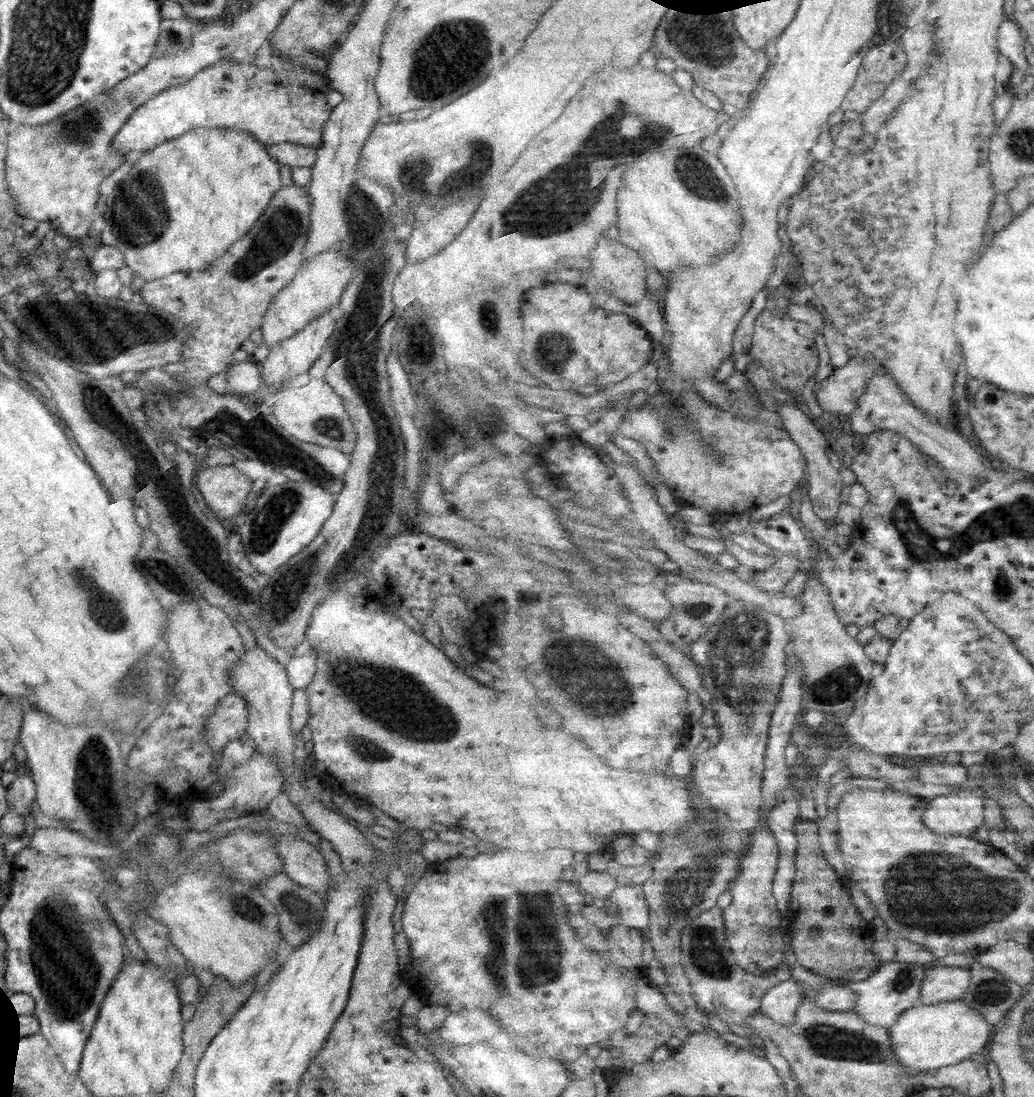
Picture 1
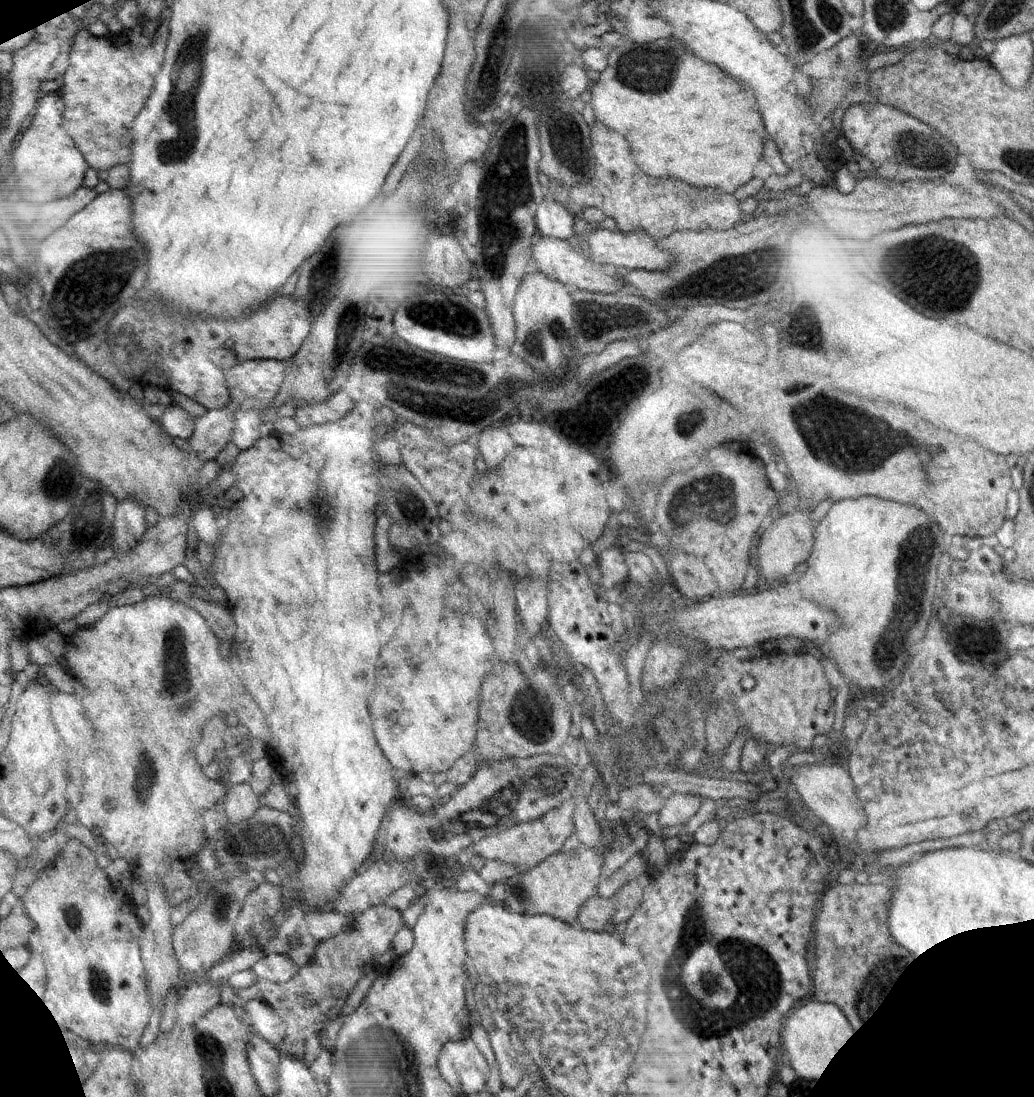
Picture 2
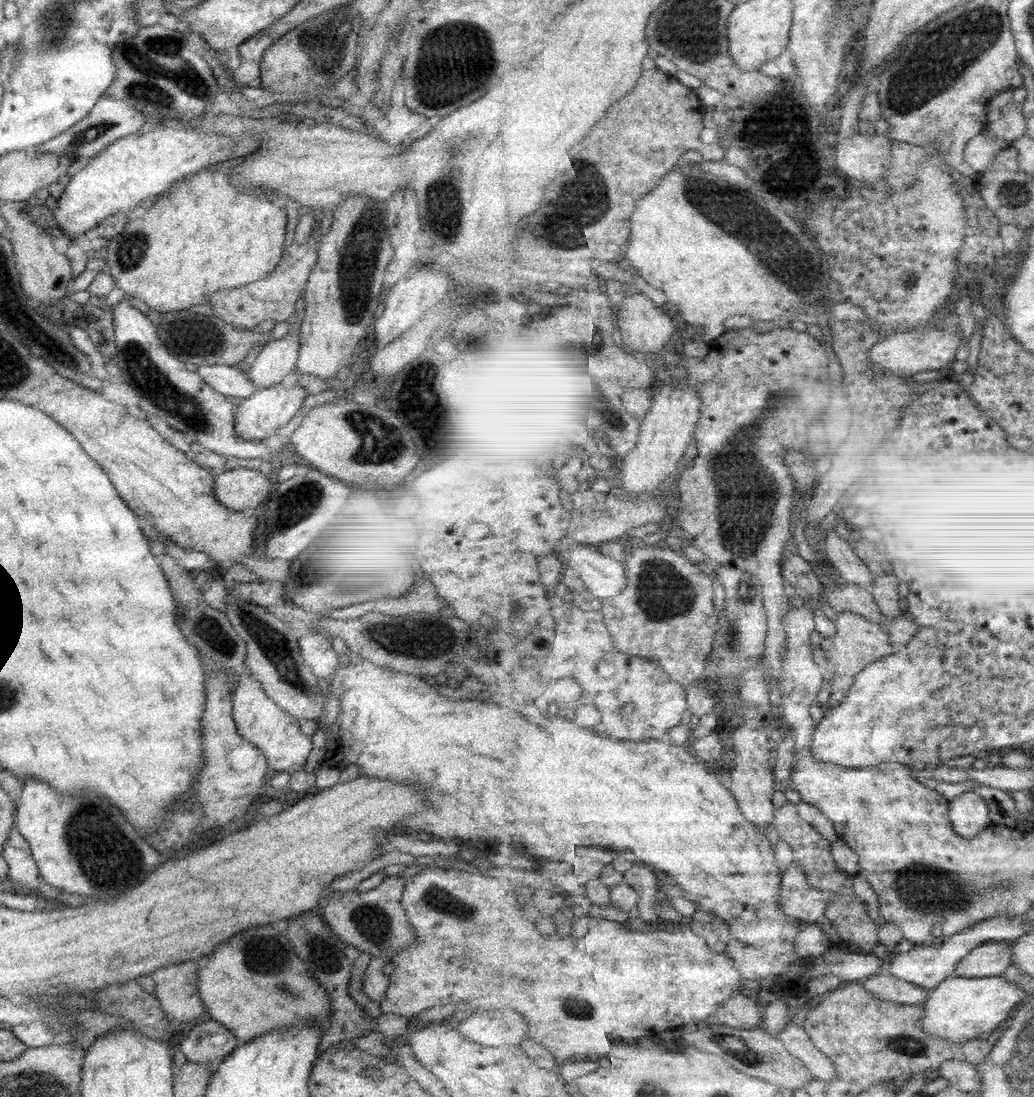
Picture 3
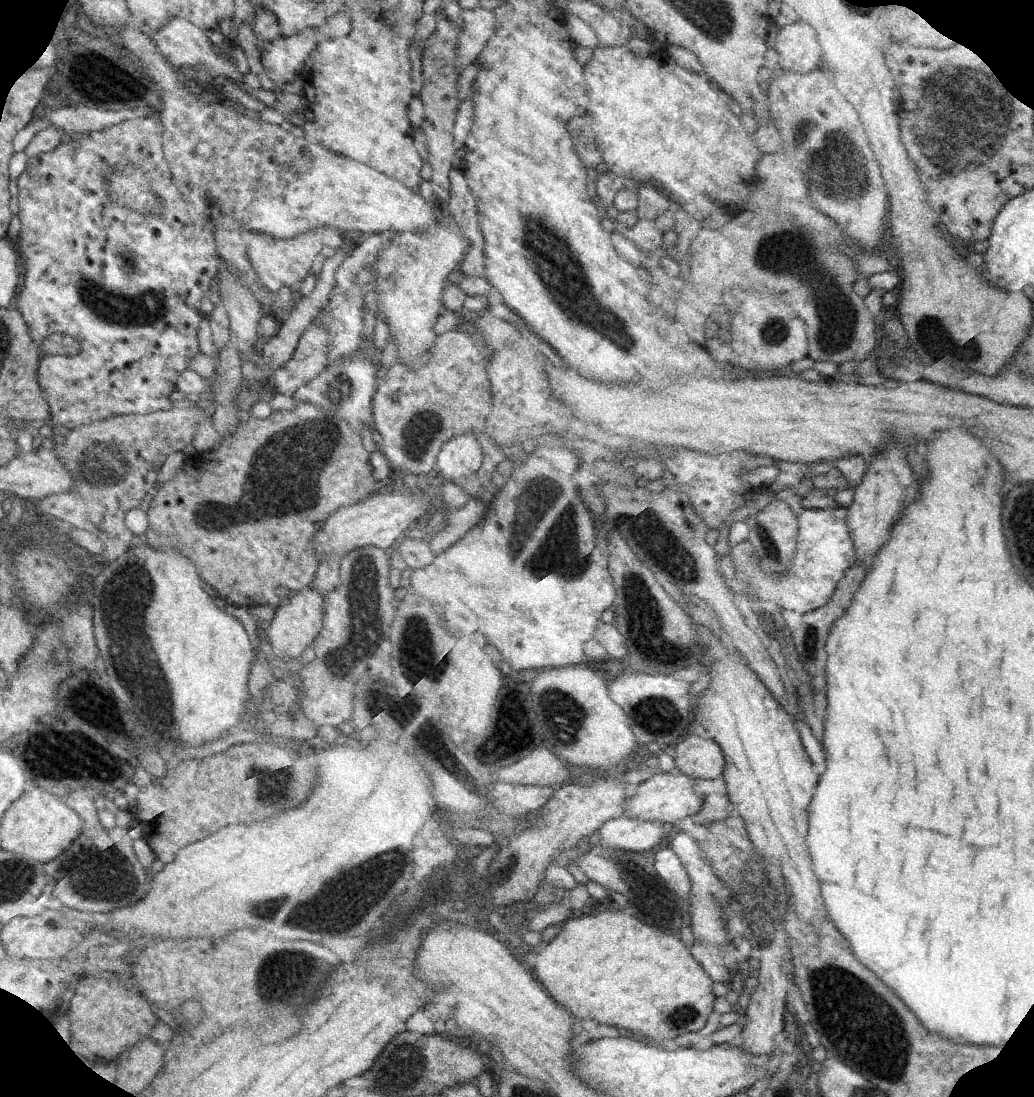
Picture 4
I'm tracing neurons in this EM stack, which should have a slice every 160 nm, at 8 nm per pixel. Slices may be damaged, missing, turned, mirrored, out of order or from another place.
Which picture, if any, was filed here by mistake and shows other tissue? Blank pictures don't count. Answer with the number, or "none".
none

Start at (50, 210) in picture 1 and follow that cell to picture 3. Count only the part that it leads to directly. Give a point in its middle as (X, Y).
(14, 177)

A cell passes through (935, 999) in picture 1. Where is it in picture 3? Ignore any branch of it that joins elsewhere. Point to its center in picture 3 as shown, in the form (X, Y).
(991, 960)

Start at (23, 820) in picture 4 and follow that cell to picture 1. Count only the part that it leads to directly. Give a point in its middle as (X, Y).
(765, 15)

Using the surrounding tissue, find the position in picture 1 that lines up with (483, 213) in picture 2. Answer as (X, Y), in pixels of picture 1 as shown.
(193, 437)

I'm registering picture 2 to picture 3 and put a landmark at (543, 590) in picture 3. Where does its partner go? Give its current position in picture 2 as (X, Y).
(500, 586)

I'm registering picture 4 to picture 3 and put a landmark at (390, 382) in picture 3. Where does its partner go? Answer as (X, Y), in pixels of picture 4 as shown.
(527, 762)

